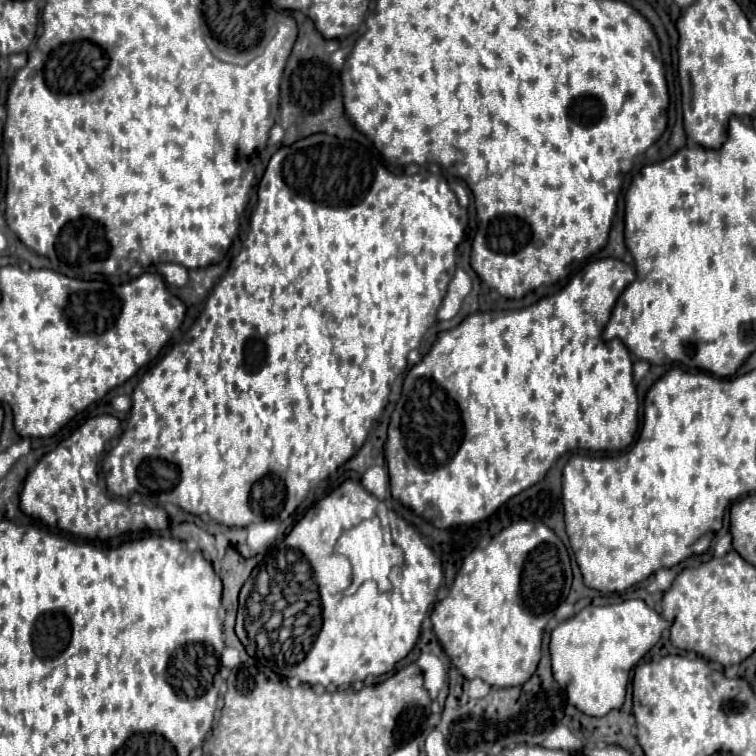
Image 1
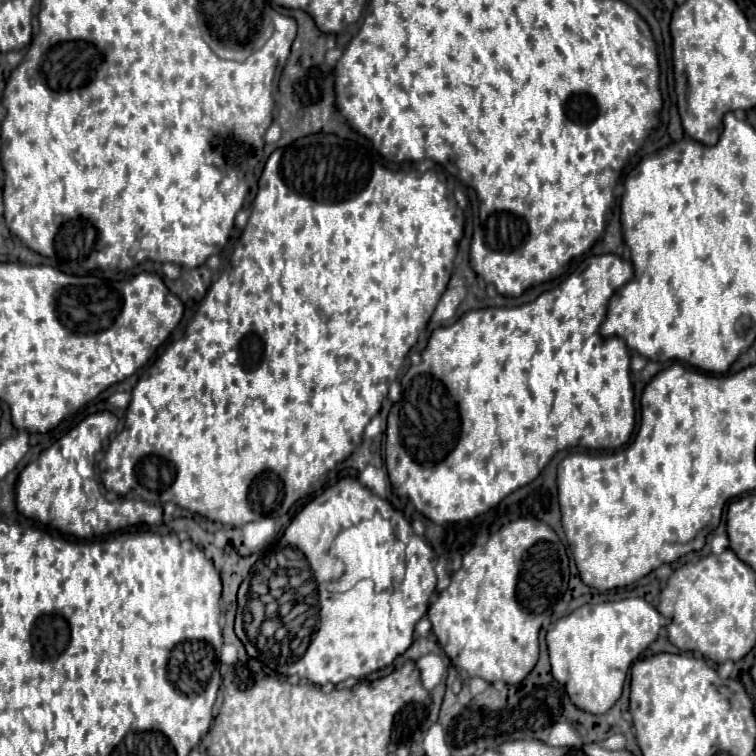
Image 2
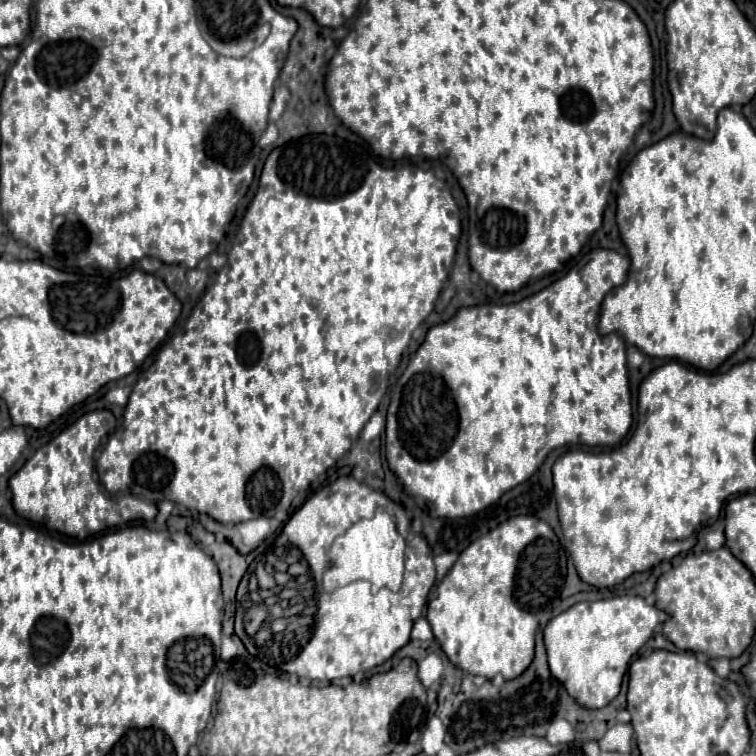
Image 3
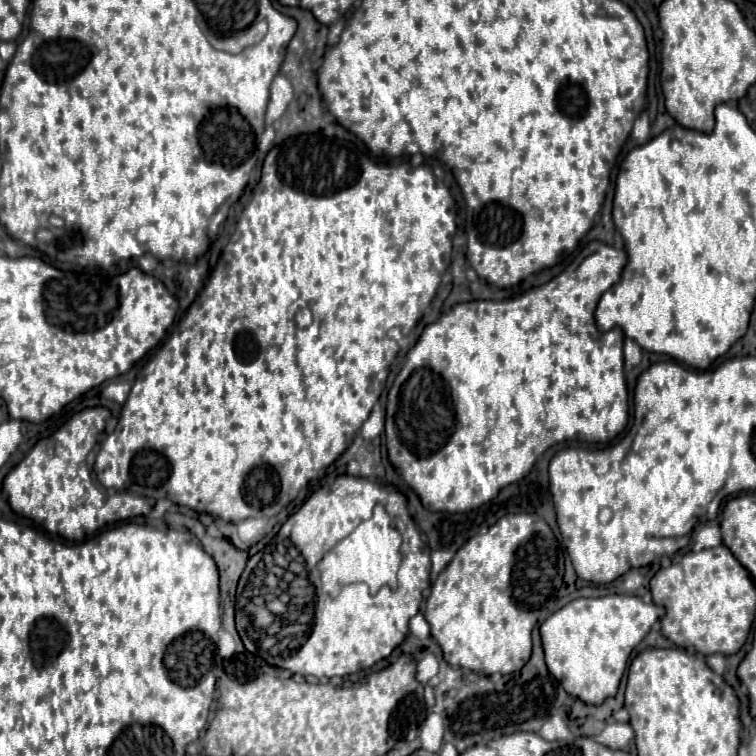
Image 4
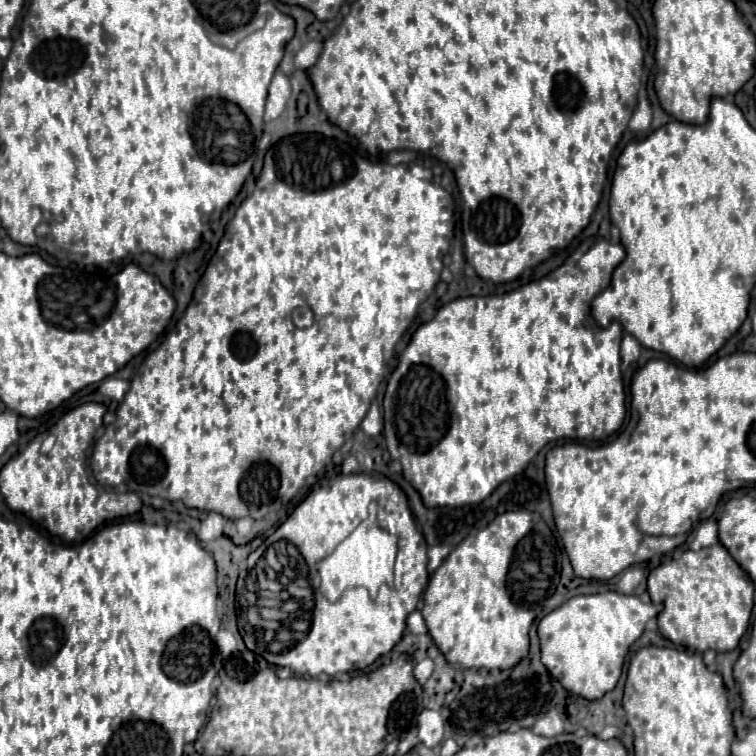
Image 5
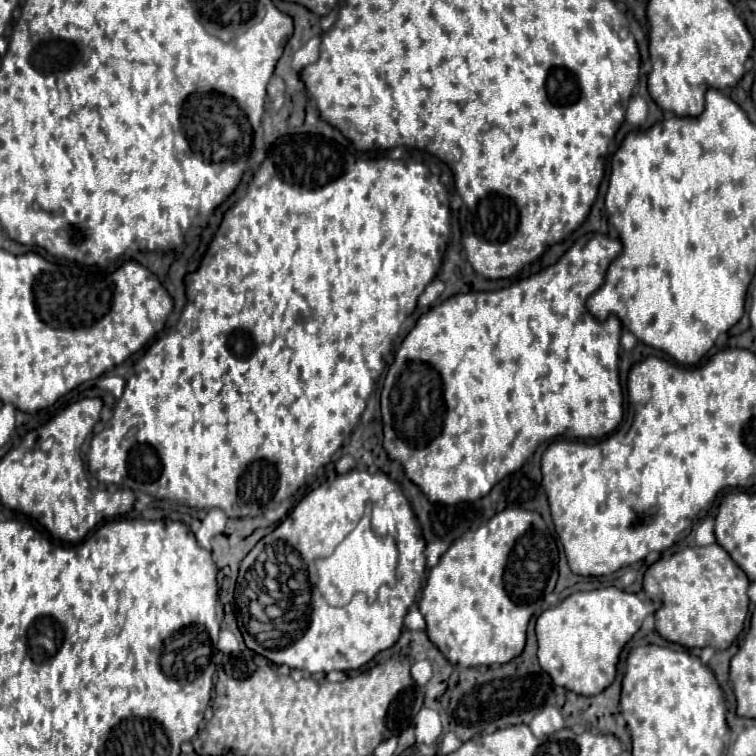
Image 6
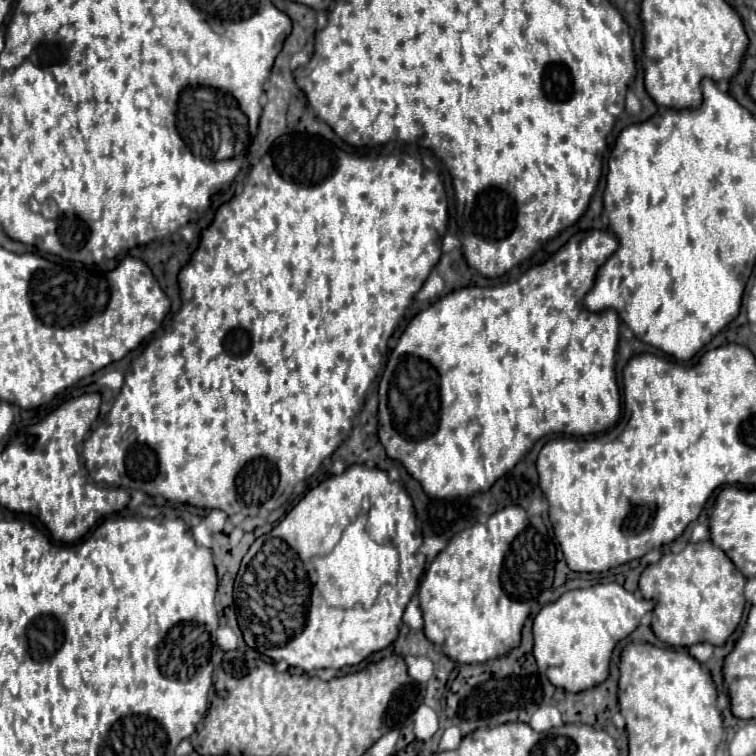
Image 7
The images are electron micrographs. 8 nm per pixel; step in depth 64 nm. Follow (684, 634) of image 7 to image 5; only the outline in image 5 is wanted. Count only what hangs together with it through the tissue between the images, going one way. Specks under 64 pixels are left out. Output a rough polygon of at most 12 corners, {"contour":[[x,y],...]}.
{"contour":[[686,542],[647,578],[658,630],[738,646],[754,582],[722,544]]}

